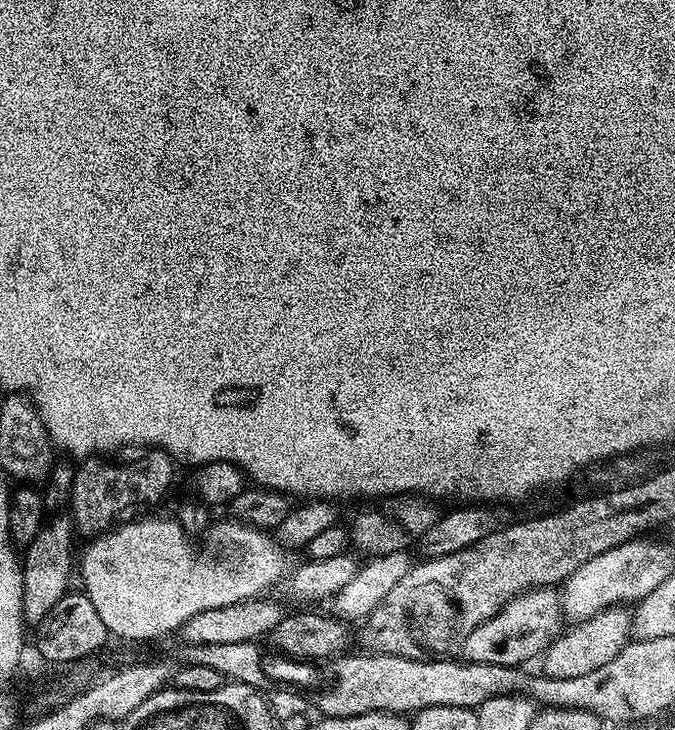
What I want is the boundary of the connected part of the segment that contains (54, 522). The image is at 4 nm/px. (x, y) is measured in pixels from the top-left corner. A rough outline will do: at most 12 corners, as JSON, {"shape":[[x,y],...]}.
{"shape":[[52,514],[22,552],[35,626],[74,580],[71,515]]}

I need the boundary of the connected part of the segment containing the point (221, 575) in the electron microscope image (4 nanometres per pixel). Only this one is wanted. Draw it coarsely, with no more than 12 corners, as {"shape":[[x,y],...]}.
{"shape":[[145,515],[78,560],[82,591],[124,640],[289,575],[275,535]]}

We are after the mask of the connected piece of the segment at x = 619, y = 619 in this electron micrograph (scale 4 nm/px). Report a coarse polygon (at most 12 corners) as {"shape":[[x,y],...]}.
{"shape":[[609,607],[545,649],[543,675],[578,678],[629,643],[631,613]]}

